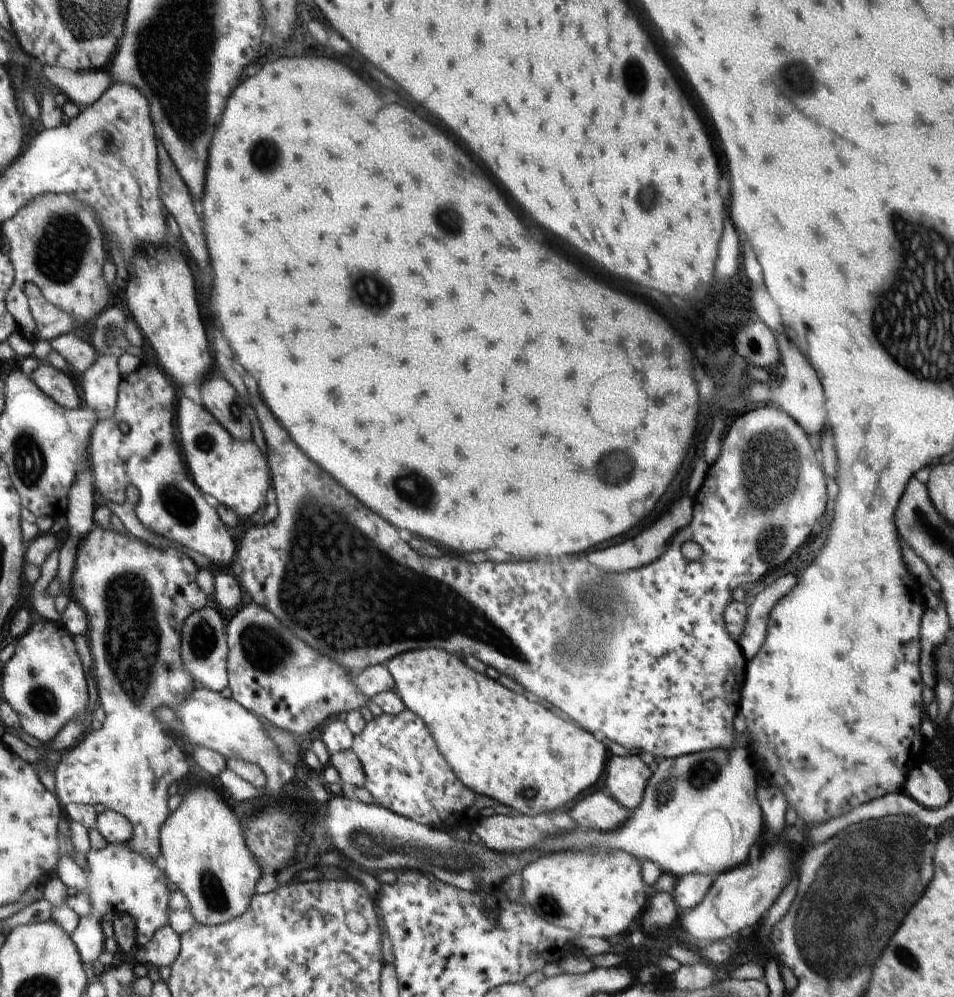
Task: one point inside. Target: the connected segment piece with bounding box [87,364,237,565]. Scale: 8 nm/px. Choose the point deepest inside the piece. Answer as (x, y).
(136, 453)

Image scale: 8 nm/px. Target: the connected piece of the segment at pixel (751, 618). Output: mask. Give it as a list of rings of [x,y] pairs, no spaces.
[[[786,574],[754,596],[752,604],[748,607],[744,634],[737,642],[746,660],[750,660],[760,650],[766,638],[770,612],[786,594],[790,594],[795,584],[798,584],[798,577]]]

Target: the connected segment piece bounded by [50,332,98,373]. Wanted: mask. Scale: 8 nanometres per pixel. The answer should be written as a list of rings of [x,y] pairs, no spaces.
[[[73,332],[52,339],[50,346],[80,373],[94,365],[98,356],[90,343],[77,338]]]

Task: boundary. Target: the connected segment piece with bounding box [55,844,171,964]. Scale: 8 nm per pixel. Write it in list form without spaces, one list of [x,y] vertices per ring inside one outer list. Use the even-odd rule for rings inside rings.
[[[110,844],[106,845],[105,848],[100,850],[91,850],[86,856],[88,868],[80,868],[72,857],[65,855],[61,856],[58,865],[56,866],[55,872],[57,873],[58,879],[67,887],[73,887],[78,892],[88,892],[92,903],[92,908],[88,910],[86,917],[80,917],[78,927],[75,932],[69,936],[81,957],[82,963],[94,963],[98,960],[100,954],[105,950],[105,938],[103,936],[103,930],[101,928],[102,920],[104,920],[107,914],[114,913],[125,913],[126,915],[132,916],[137,924],[137,935],[136,940],[139,946],[145,946],[150,943],[152,936],[164,926],[169,925],[169,895],[171,892],[165,885],[165,880],[168,878],[163,872],[163,864],[161,861],[154,862],[145,860],[145,857],[138,855],[137,853],[131,852],[128,848],[125,848],[125,844]]]

